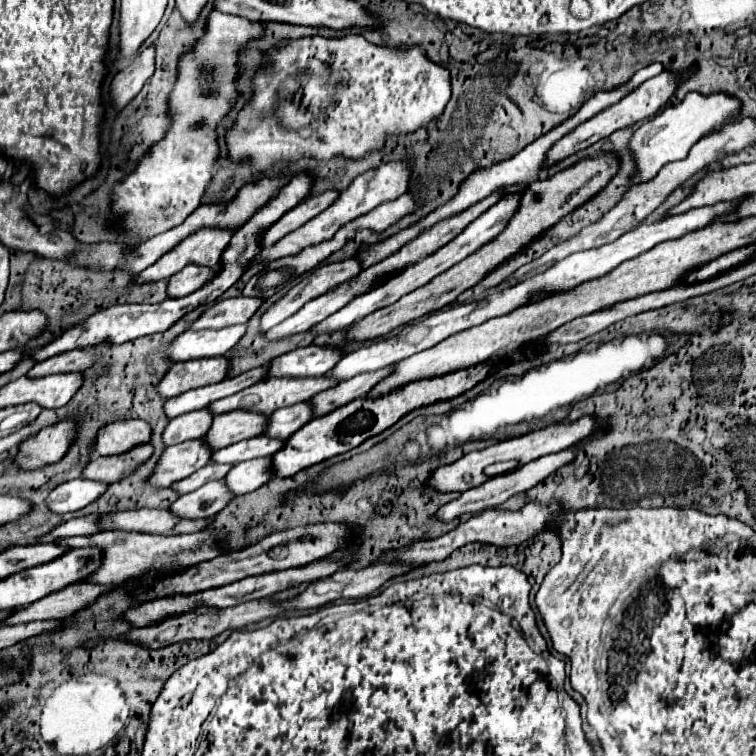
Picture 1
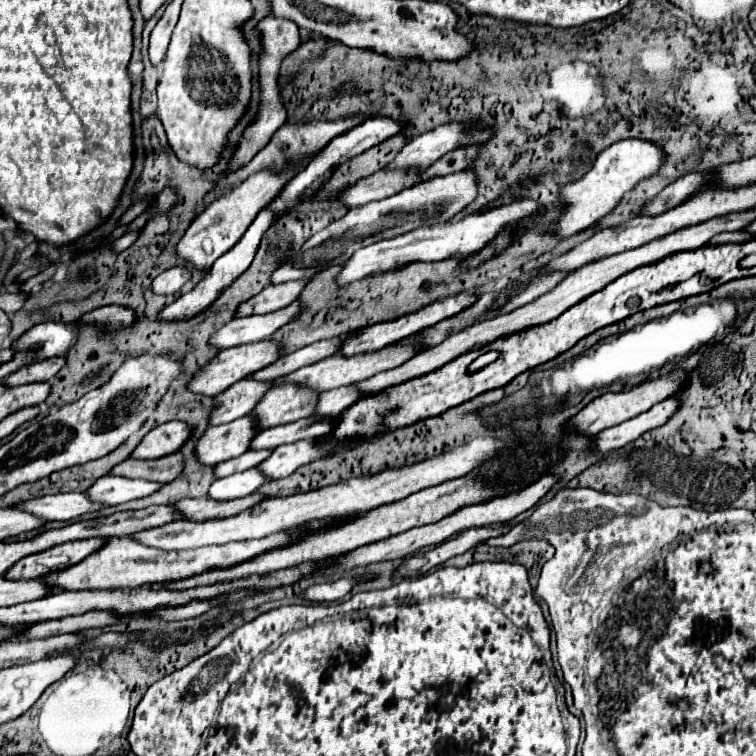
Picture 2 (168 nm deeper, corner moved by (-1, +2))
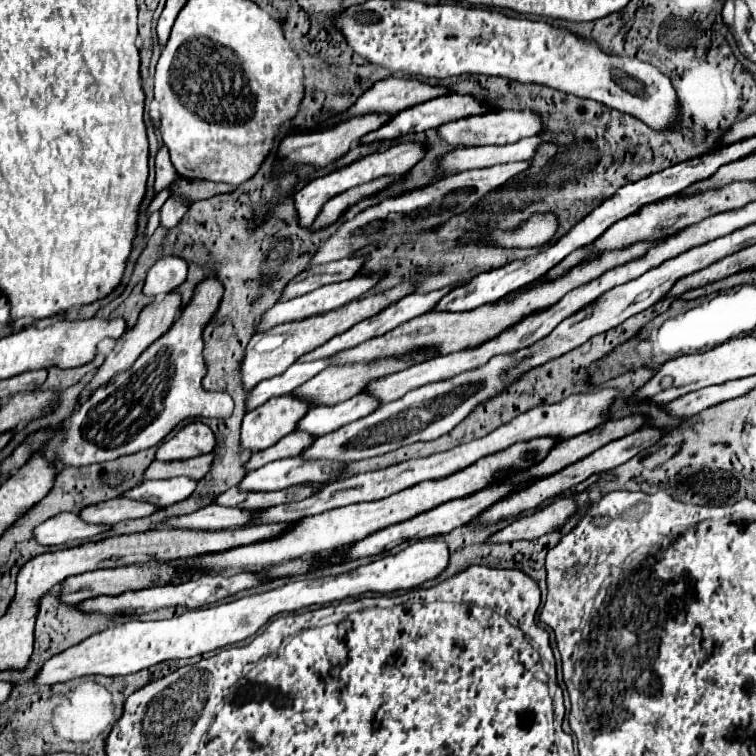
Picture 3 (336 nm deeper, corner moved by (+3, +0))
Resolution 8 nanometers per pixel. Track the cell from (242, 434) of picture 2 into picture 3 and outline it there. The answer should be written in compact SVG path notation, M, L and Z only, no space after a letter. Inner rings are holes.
M295 395L269 399L265 405L249 411L241 425L241 449L263 451L275 441L295 431L295 423L309 411L307 403L299 403Z

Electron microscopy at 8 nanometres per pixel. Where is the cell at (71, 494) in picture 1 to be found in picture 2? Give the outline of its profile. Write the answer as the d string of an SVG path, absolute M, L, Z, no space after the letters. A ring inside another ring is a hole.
M99 477L85 495L91 497L91 501L99 501L103 505L119 505L131 499L147 497L159 489L159 483L151 483L145 479L123 479L123 477Z

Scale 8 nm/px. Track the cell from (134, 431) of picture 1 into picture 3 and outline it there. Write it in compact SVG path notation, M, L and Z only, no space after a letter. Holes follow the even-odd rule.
M201 421L185 425L177 435L163 441L157 459L159 461L175 461L175 459L189 459L203 453L211 453L217 445L215 433Z

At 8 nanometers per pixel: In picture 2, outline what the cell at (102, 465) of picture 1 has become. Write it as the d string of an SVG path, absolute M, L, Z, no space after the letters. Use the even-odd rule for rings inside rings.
M171 453L167 457L157 459L125 459L115 469L111 469L111 475L121 475L129 479L147 479L147 481L173 481L183 469L183 459L179 453Z

